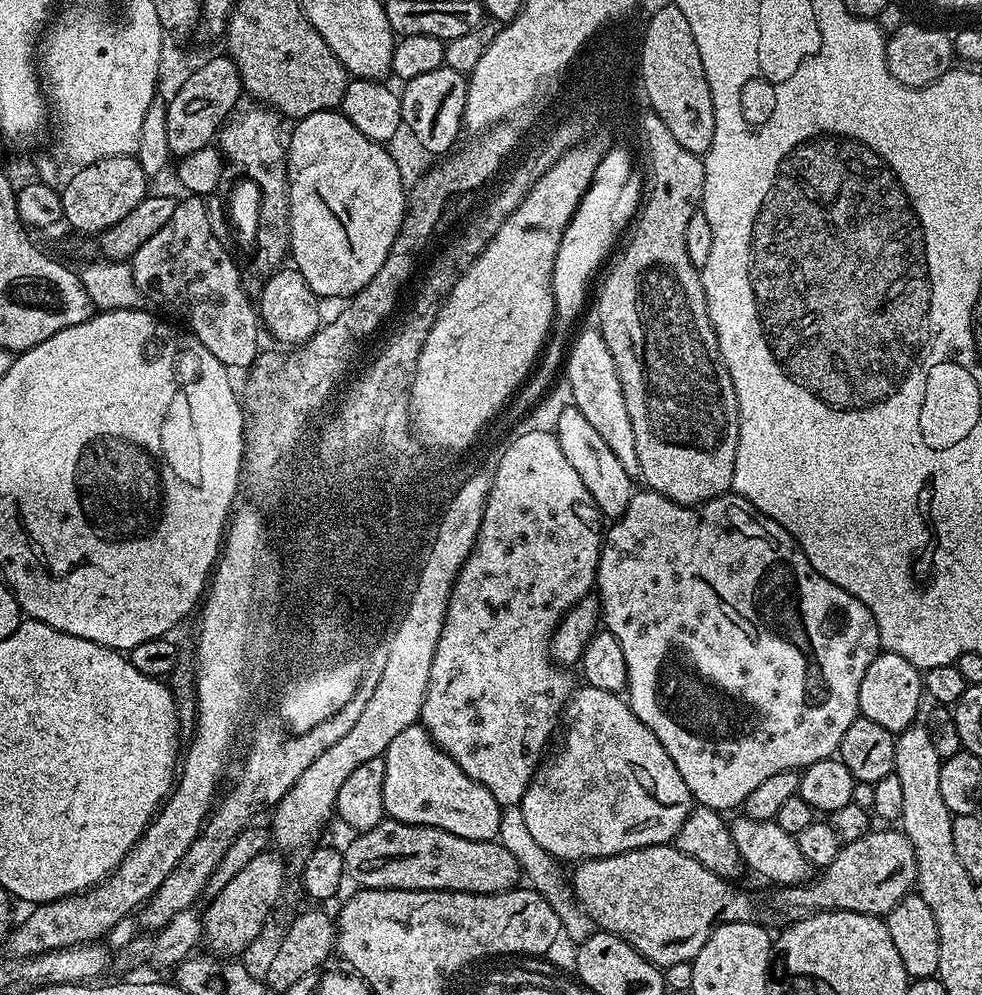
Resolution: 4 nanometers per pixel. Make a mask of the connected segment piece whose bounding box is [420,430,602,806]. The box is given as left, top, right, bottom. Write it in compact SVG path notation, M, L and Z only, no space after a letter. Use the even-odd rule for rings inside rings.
M555 431L548 432L524 432L517 440L508 444L508 449L500 456L496 464L496 473L490 476L492 485L486 498L486 506L482 514L482 526L480 536L472 548L472 552L466 558L458 578L452 583L452 593L448 609L444 615L442 634L438 638L438 646L434 650L434 666L430 666L430 682L426 690L426 702L422 702L420 720L430 735L432 741L445 752L450 759L458 762L462 770L474 782L486 786L490 794L501 806L519 805L520 799L526 794L530 782L534 778L536 769L545 759L544 747L553 740L558 732L558 725L562 720L562 713L572 698L574 683L572 684L571 671L565 670L555 663L550 655L552 647L552 632L556 623L570 611L584 596L593 591L596 582L596 571L600 561L600 546L602 543L602 517L596 508L594 498L590 498L590 490L582 486L582 478L570 466L566 454L562 454L562 446L558 446L558 438Z

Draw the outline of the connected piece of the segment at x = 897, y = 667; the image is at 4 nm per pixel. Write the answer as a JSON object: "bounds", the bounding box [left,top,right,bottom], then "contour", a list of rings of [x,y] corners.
{"bounds":[858,651,924,734],"contour":[[[881,651],[880,655],[874,658],[874,662],[870,662],[870,670],[866,670],[862,686],[858,686],[860,715],[870,718],[870,722],[878,722],[878,726],[886,726],[886,730],[894,734],[899,734],[917,723],[920,696],[922,700],[924,695],[921,669],[915,668],[898,654]]]}

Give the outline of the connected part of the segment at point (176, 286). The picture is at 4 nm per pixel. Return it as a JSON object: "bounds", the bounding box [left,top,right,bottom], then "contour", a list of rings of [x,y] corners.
{"bounds":[132,195,262,370],"contour":[[[185,195],[174,214],[132,255],[132,277],[141,297],[175,318],[187,331],[225,364],[228,369],[247,370],[262,351],[259,344],[262,325],[257,309],[248,301],[248,292],[240,281],[240,268],[227,252],[225,241],[214,238],[210,218],[201,197]]]}

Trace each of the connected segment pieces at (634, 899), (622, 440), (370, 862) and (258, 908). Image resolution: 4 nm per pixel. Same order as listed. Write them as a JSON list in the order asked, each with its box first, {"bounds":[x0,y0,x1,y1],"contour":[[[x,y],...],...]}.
[{"bounds":[570,827,916,970],"contour":[[[895,827],[885,828],[888,828],[885,832],[869,830],[862,838],[844,844],[838,850],[838,858],[834,858],[828,868],[799,886],[784,886],[773,891],[776,893],[769,898],[768,904],[748,892],[735,892],[725,877],[706,870],[702,862],[694,862],[694,858],[672,844],[655,844],[606,858],[579,861],[575,865],[576,873],[570,876],[570,884],[576,902],[597,929],[620,936],[652,964],[668,970],[671,964],[687,965],[695,960],[698,950],[706,946],[710,934],[714,934],[718,926],[735,920],[765,926],[787,926],[815,912],[857,912],[867,916],[887,917],[888,912],[894,910],[894,906],[898,906],[898,902],[902,902],[902,898],[915,889],[916,859],[910,838],[906,838],[903,831]]]},{"bounds":[566,327,640,478],"contour":[[[595,327],[588,328],[580,337],[571,341],[566,355],[568,388],[572,391],[571,403],[589,420],[590,426],[598,430],[598,435],[614,450],[614,458],[622,462],[622,470],[633,478],[640,476],[638,449],[634,447],[634,426],[630,426],[630,414],[626,410],[626,398],[622,394],[622,382],[610,346],[606,346],[603,334]]]},{"bounds":[343,818,522,894],"contour":[[[386,818],[378,826],[353,835],[348,848],[343,849],[344,870],[347,879],[353,880],[360,888],[393,888],[394,890],[414,890],[415,892],[477,892],[494,894],[509,892],[522,880],[522,871],[518,859],[510,854],[496,840],[471,840],[458,838],[446,830],[434,826],[418,826]]]},{"bounds":[203,850,284,958],"contour":[[[265,850],[251,859],[249,863],[225,887],[217,897],[207,905],[208,912],[203,913],[204,918],[204,939],[205,945],[209,944],[213,953],[224,958],[236,958],[244,952],[260,936],[260,931],[264,928],[264,923],[268,920],[268,915],[272,912],[272,907],[280,900],[280,895],[284,892],[284,860],[279,856],[279,851]]]}]

